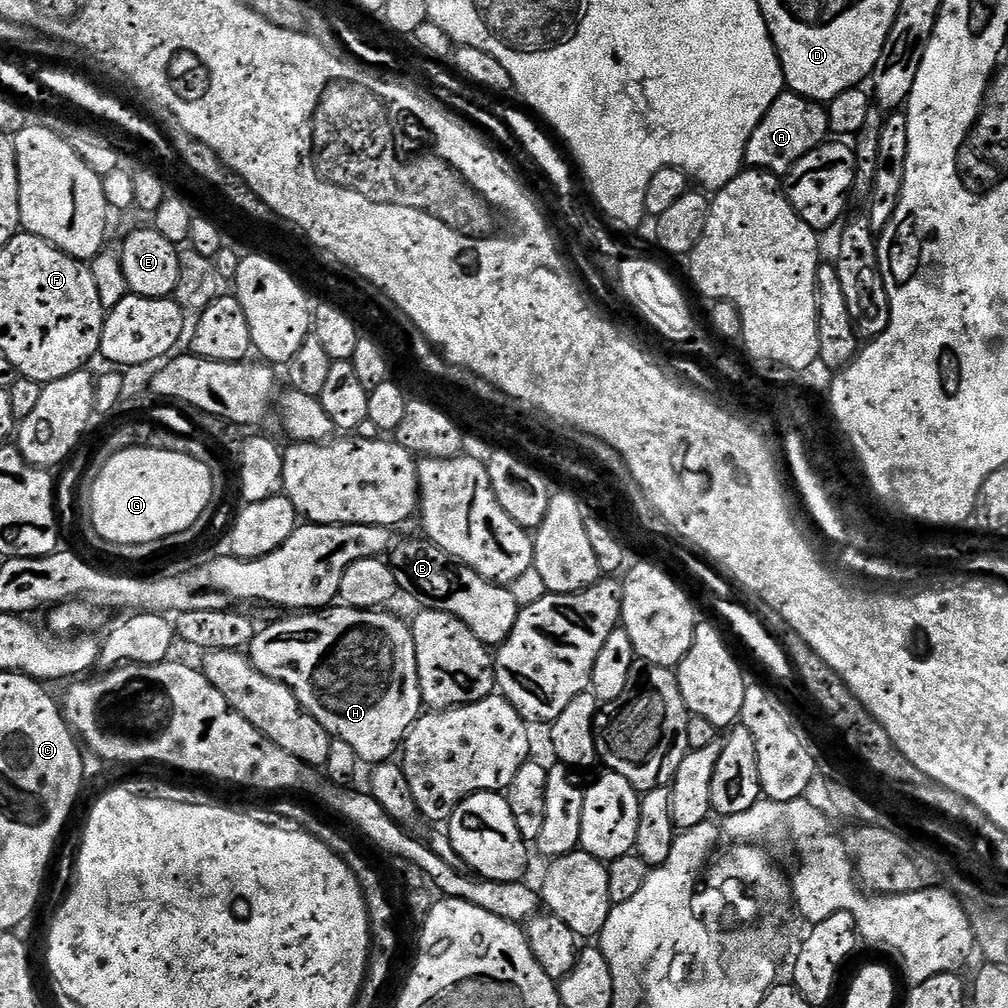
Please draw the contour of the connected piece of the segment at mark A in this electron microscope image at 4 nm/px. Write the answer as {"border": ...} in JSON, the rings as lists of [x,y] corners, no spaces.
{"border":[[[785,90],[777,100],[765,107],[762,122],[758,122],[754,134],[750,134],[744,163],[749,169],[763,170],[783,178],[799,160],[806,158],[806,154],[810,154],[810,150],[819,144],[825,143],[829,136],[827,107],[823,103],[799,96],[796,92]]]}

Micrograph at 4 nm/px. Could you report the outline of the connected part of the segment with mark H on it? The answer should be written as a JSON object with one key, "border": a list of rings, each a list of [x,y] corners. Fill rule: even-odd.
{"border":[[[329,606],[323,610],[309,610],[303,614],[288,614],[285,620],[276,620],[269,628],[261,627],[256,633],[256,637],[247,644],[246,655],[249,660],[266,678],[274,678],[274,682],[282,682],[298,698],[298,702],[308,711],[311,716],[326,729],[328,735],[341,740],[350,742],[351,748],[358,754],[358,758],[368,766],[381,764],[384,761],[391,761],[397,755],[398,749],[408,739],[409,732],[415,726],[416,721],[422,715],[422,690],[418,682],[418,658],[414,650],[414,634],[409,621],[399,620],[392,613],[392,610],[377,610],[367,612],[357,608],[345,608],[343,606]]]}

